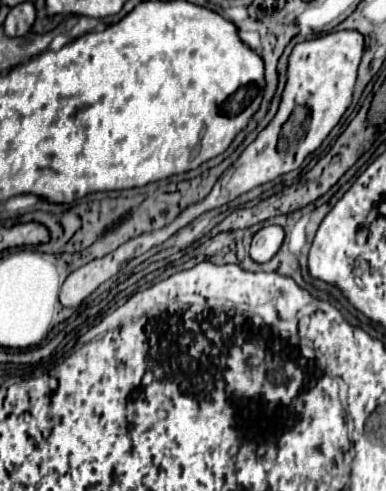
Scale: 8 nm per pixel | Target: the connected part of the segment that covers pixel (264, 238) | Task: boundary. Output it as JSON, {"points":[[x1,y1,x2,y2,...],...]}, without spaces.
{"points":[[265,226,265,228,261,228,253,236,253,242,251,242,251,258,255,262,271,260,277,254,277,250,281,248,283,238,285,238,285,232,283,232,281,226]]}

